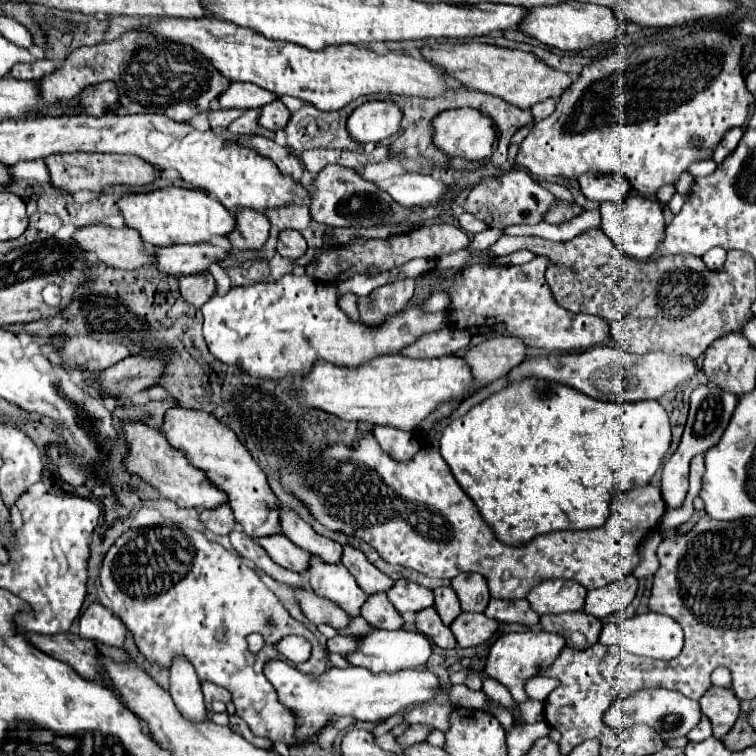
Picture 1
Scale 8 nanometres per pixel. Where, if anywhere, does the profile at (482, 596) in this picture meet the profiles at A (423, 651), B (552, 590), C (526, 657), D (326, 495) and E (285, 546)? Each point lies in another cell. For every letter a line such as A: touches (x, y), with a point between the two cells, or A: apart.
A: apart
B: apart
C: apart
D: touches (480, 575)
E: apart

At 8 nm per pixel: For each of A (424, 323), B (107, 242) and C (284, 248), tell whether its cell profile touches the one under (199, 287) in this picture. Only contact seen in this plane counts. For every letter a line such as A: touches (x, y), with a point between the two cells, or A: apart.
A: touches (206, 301)
B: apart
C: apart

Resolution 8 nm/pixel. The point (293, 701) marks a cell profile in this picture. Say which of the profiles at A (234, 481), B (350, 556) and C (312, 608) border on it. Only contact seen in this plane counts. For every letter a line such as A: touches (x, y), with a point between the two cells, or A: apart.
A: apart
B: apart
C: apart

